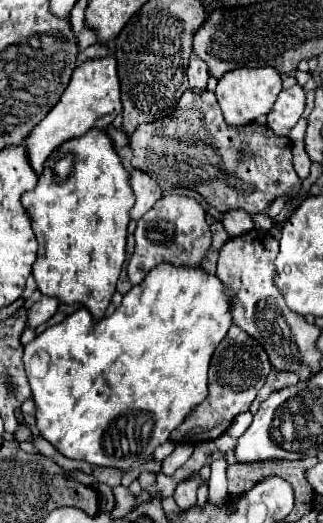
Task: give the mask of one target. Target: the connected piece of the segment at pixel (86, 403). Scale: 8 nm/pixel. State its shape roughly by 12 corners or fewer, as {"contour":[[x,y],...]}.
{"contour":[[161,264],[25,346],[41,438],[127,472],[207,398],[223,282]]}

